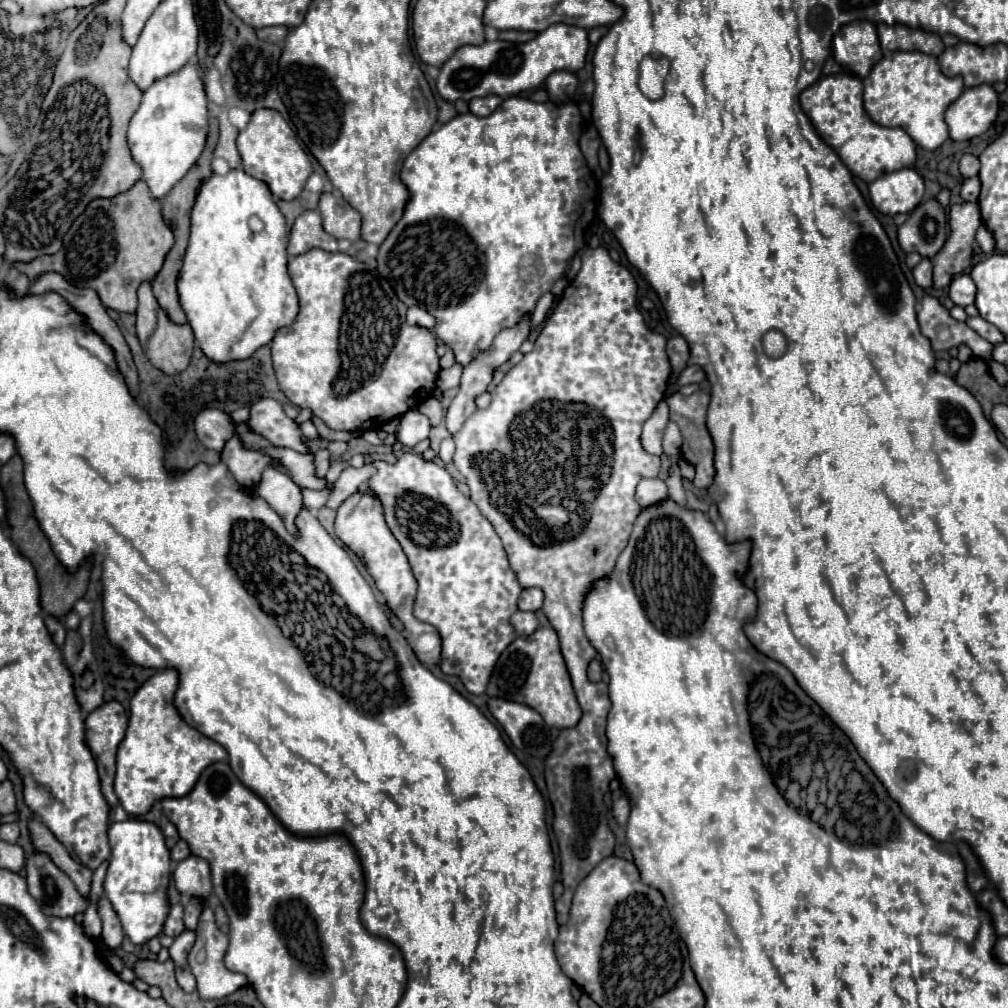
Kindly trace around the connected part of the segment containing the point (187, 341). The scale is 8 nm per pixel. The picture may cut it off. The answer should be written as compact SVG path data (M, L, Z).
M143 282L139 286L139 306L137 306L135 314L137 314L137 338L145 350L145 356L151 360L151 364L171 376L183 372L189 366L189 360L193 354L193 344L195 344L195 336L193 336L191 326L189 324L179 326L169 320L169 316L157 304L149 282Z

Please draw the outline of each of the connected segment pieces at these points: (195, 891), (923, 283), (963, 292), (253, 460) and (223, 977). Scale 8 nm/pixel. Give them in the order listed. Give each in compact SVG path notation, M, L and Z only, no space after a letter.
M187 856L179 862L173 872L175 886L181 894L191 896L211 896L211 876L209 876L209 862L199 856Z
M921 260L915 268L913 268L913 278L921 288L931 288L933 286L933 264L931 260Z
M961 274L953 278L953 282L949 284L949 298L963 308L975 302L975 282L971 280L969 274Z
M229 440L221 454L221 460L227 464L235 480L249 490L257 490L265 464L273 462L269 460L269 456L261 456L261 452L249 452L241 448L241 444L237 444L235 440Z
M205 908L195 932L197 932L197 942L189 952L189 968L191 968L191 972L197 980L199 996L203 1000L219 1000L219 998L225 998L225 996L233 994L235 990L243 988L247 984L247 978L237 974L237 972L227 970L225 964L223 964L223 956L225 956L225 950L227 950L229 942L227 942L227 936L217 928L211 908Z

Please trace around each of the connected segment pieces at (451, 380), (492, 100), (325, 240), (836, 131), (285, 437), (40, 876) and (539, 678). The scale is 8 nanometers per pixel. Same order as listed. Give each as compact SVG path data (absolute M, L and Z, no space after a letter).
M453 364L451 368L441 370L441 372L439 372L439 376L437 376L437 386L439 386L443 392L445 392L445 390L449 390L449 388L459 386L461 372L463 372L463 366L461 366L461 364Z
M487 96L487 98L477 98L469 102L469 110L477 116L489 116L499 104L503 102L501 96Z
M305 210L293 224L287 252L297 256L305 254L313 248L321 248L327 252L337 252L337 240L327 234L321 226L321 216L315 210Z
M851 74L825 76L805 88L799 96L803 112L809 116L819 138L841 158L849 172L865 182L877 180L885 172L913 166L915 144L903 128L885 128L875 124L863 108L863 82Z
M263 398L251 406L251 418L247 420L253 432L265 436L271 444L281 448L293 448L297 452L307 452L307 446L301 442L301 430L291 420L281 404L271 398Z
M31 854L25 868L29 894L37 900L41 912L47 916L67 918L87 910L85 898L77 892L69 876L65 876L65 872L55 866L49 854Z
M537 628L531 636L515 638L497 660L487 694L531 706L541 712L545 724L551 728L571 728L581 718L581 706L573 692L571 678L559 650L559 638L553 628Z

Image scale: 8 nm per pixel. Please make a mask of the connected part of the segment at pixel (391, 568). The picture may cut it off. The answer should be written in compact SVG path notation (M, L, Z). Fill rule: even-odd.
M361 492L351 494L337 510L335 534L347 548L357 552L357 556L365 562L367 572L373 576L377 588L385 596L387 606L403 622L411 640L417 640L423 634L437 634L437 630L431 624L425 624L413 616L413 596L417 592L417 580L411 572L411 566L407 562L403 548L399 546L395 536L389 532L385 518L381 516L381 502L377 500L377 496L361 494Z

